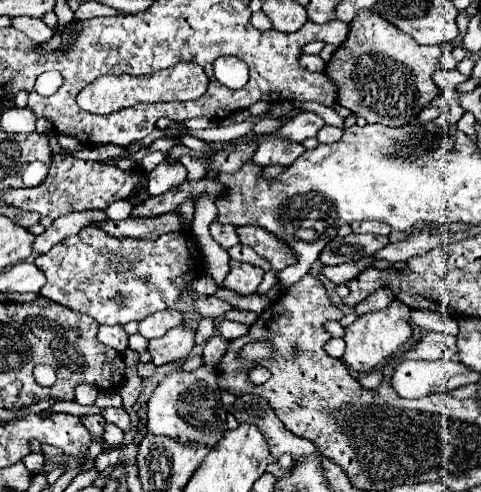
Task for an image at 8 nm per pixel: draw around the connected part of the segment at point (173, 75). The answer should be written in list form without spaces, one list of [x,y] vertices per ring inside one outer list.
[[[180,62],[172,68],[154,72],[150,76],[100,76],[76,96],[78,106],[92,114],[112,114],[140,102],[170,102],[170,100],[196,100],[206,92],[208,78],[194,62]]]

